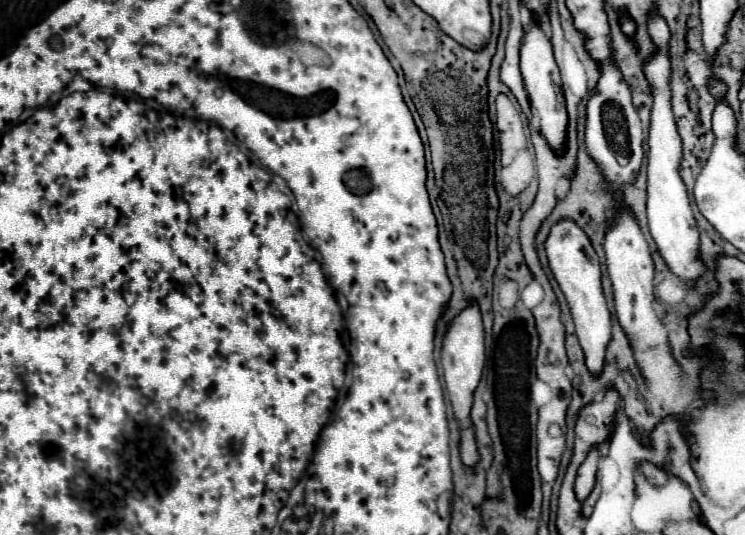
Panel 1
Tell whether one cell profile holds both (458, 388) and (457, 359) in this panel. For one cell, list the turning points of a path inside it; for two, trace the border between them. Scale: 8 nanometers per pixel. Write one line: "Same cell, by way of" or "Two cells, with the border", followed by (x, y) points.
Same cell, by way of (453, 374)

